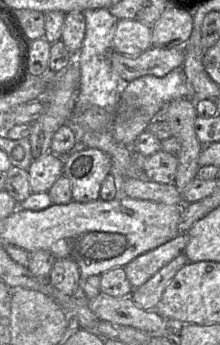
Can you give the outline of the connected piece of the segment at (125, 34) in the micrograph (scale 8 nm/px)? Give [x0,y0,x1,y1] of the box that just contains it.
[113,19,152,57]

